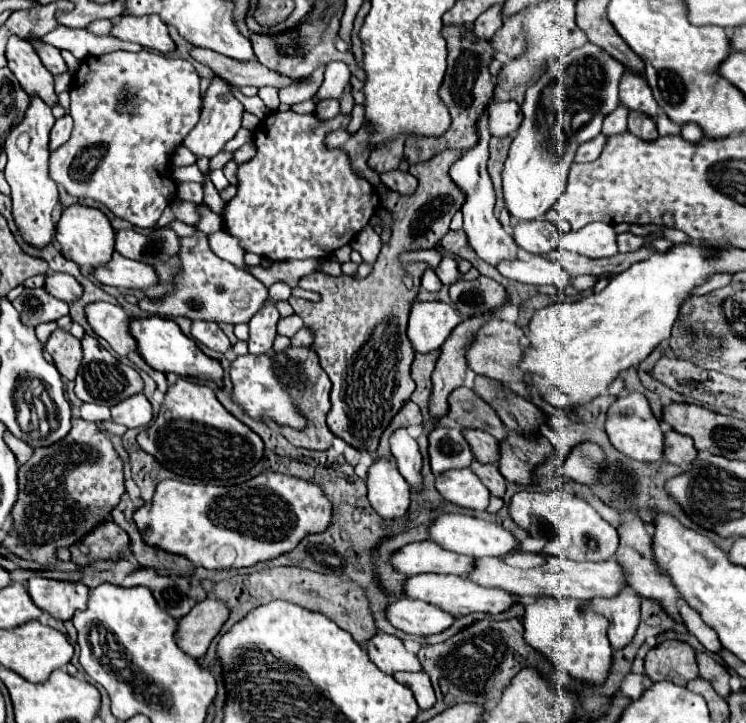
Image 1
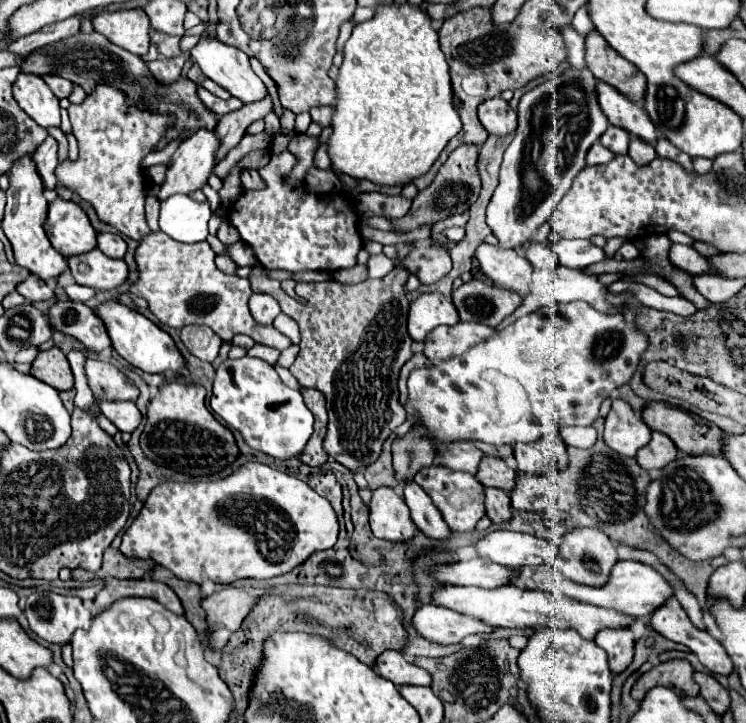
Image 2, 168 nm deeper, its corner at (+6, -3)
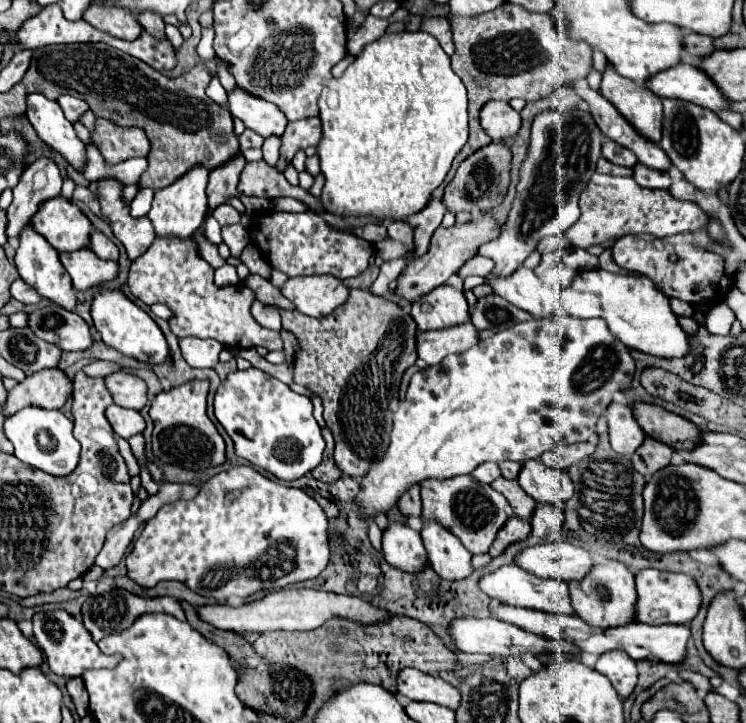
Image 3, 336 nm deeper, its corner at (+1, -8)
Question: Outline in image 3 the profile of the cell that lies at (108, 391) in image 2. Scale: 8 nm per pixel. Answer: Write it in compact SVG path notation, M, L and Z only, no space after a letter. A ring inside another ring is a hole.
M117 371L117 373L107 375L105 383L107 383L107 389L111 391L117 405L121 405L125 409L135 409L135 411L141 411L145 407L147 385L137 375Z

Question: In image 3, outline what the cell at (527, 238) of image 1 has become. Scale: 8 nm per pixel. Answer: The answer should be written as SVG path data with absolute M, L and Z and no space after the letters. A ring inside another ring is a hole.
M557 265L551 271L551 279L559 283L561 289L561 305L563 309L579 319L605 319L613 337L617 337L625 347L653 355L663 359L679 359L681 355L689 355L689 335L681 329L677 315L671 311L669 297L645 275L615 275L603 269L591 269L577 273Z

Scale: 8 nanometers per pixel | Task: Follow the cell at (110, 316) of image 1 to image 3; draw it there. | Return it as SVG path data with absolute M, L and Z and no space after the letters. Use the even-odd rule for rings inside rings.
M47 305L43 309L31 311L29 319L27 319L27 327L39 339L45 339L47 343L57 345L61 351L85 351L91 347L91 333L89 333L87 323L77 313L71 313L59 305Z

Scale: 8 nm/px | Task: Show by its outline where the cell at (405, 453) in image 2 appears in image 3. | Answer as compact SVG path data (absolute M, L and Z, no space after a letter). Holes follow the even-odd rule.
M413 485L405 497L399 501L399 513L405 517L419 517L421 515L421 499L419 499L419 485Z

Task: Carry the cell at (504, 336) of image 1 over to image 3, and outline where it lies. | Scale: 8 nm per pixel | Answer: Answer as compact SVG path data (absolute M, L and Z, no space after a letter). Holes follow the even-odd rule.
M471 323L457 327L445 327L437 331L417 333L417 355L427 361L427 365L437 365L449 353L463 353L479 341L477 329Z

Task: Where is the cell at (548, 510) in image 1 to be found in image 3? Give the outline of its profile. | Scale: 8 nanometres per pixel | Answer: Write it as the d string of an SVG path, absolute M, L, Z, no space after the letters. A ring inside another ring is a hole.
M607 561L595 565L583 581L569 583L569 589L571 589L571 603L575 607L575 613L593 627L609 629L635 621L635 603L637 603L635 579L633 573L619 561Z

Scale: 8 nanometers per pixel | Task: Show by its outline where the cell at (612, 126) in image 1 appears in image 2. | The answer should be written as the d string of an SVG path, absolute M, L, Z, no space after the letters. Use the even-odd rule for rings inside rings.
M612 124L600 136L600 144L604 144L614 154L626 154L628 152L628 140L630 140L628 134L624 134L624 130L620 130L618 126L612 126Z

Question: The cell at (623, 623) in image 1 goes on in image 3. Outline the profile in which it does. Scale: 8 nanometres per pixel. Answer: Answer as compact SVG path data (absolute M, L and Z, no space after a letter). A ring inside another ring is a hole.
M609 651L599 657L597 671L605 675L621 699L627 699L637 685L637 663L623 651Z

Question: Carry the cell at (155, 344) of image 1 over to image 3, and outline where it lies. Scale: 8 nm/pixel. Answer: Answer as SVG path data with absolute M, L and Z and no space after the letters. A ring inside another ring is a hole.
M111 289L97 291L93 295L93 303L91 303L91 317L93 317L95 329L99 331L99 335L101 335L105 345L121 351L123 355L129 355L129 357L135 357L139 361L145 361L149 365L165 363L165 359L169 355L169 345L167 345L161 329L125 293L111 291Z

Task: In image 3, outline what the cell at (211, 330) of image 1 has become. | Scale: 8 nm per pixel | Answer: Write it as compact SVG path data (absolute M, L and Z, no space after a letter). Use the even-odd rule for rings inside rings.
M185 337L179 339L179 347L183 353L183 359L191 367L215 367L219 363L219 353L223 345L215 339L199 339L199 337Z

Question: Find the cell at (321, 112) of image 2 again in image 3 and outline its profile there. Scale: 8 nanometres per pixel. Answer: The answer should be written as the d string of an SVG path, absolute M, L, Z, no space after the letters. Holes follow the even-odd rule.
M319 117L289 123L281 139L281 157L277 163L277 171L283 173L287 167L287 161L291 163L297 151L317 145L319 139L321 139L321 119Z

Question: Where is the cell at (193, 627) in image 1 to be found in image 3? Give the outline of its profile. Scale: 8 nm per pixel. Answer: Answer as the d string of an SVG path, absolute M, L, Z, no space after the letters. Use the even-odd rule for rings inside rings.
M279 589L279 591L267 593L267 597L263 597L261 601L253 601L253 603L247 603L247 605L241 605L241 607L205 605L205 607L197 607L197 615L205 623L209 623L217 629L235 631L239 635L243 635L243 633L263 633L263 631L275 631L275 629L311 631L311 629L321 627L323 623L327 623L333 617L353 619L355 623L361 623L361 625L383 623L391 617L387 611L383 611L379 607L373 607L371 603L367 603L361 597L325 593L325 591L315 591L315 589Z

